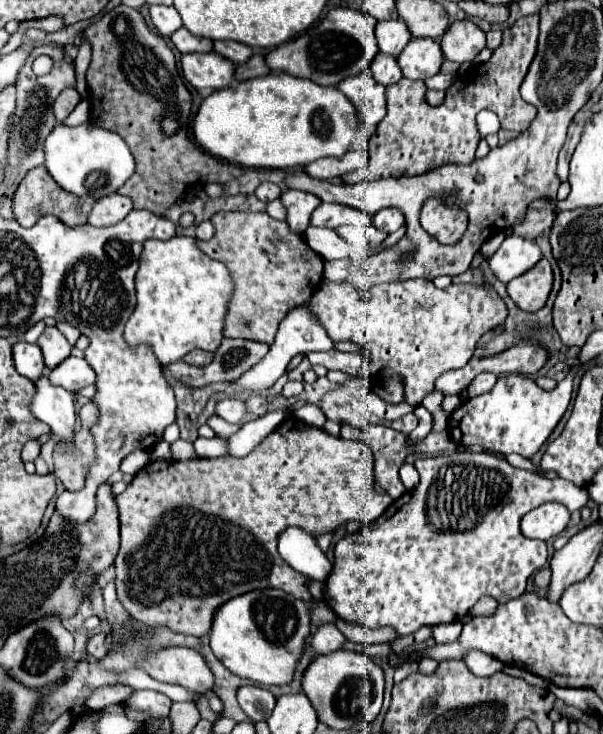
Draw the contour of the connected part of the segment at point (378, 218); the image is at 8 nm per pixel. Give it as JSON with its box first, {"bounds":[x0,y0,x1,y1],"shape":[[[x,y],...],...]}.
{"bounds":[374,208,404,232],"shape":[[[382,208],[374,216],[374,226],[384,232],[396,232],[400,226],[404,226],[404,214],[398,208]]]}

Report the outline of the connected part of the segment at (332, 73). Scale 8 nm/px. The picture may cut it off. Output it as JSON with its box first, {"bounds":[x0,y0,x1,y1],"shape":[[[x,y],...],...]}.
{"bounds":[266,8,378,86],"shape":[[[332,8],[318,24],[306,30],[306,34],[300,34],[298,38],[270,50],[266,54],[266,64],[270,70],[282,70],[298,78],[308,78],[322,86],[336,86],[342,78],[360,74],[372,64],[378,54],[374,28],[376,20],[364,10]]]}

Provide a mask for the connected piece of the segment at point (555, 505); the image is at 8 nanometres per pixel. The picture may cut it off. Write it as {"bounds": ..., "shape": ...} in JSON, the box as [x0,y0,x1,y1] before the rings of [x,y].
{"bounds":[522,502,570,540],"shape":[[[548,502],[530,510],[522,518],[522,534],[526,538],[548,540],[558,536],[570,520],[570,510],[560,502]]]}

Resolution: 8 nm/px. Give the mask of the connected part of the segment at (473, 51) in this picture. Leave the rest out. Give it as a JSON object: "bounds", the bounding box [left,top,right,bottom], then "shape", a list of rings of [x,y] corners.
{"bounds":[440,20,486,62],"shape":[[[456,20],[440,38],[446,60],[472,62],[486,46],[486,34],[472,20]]]}

